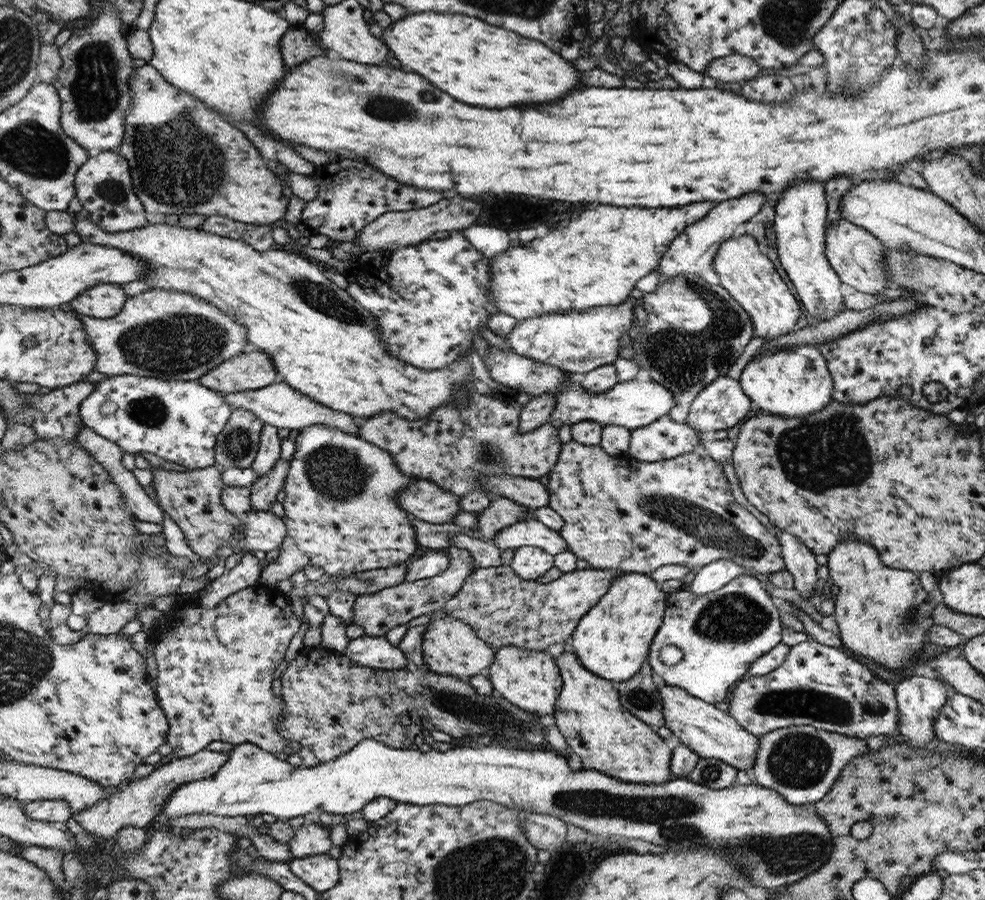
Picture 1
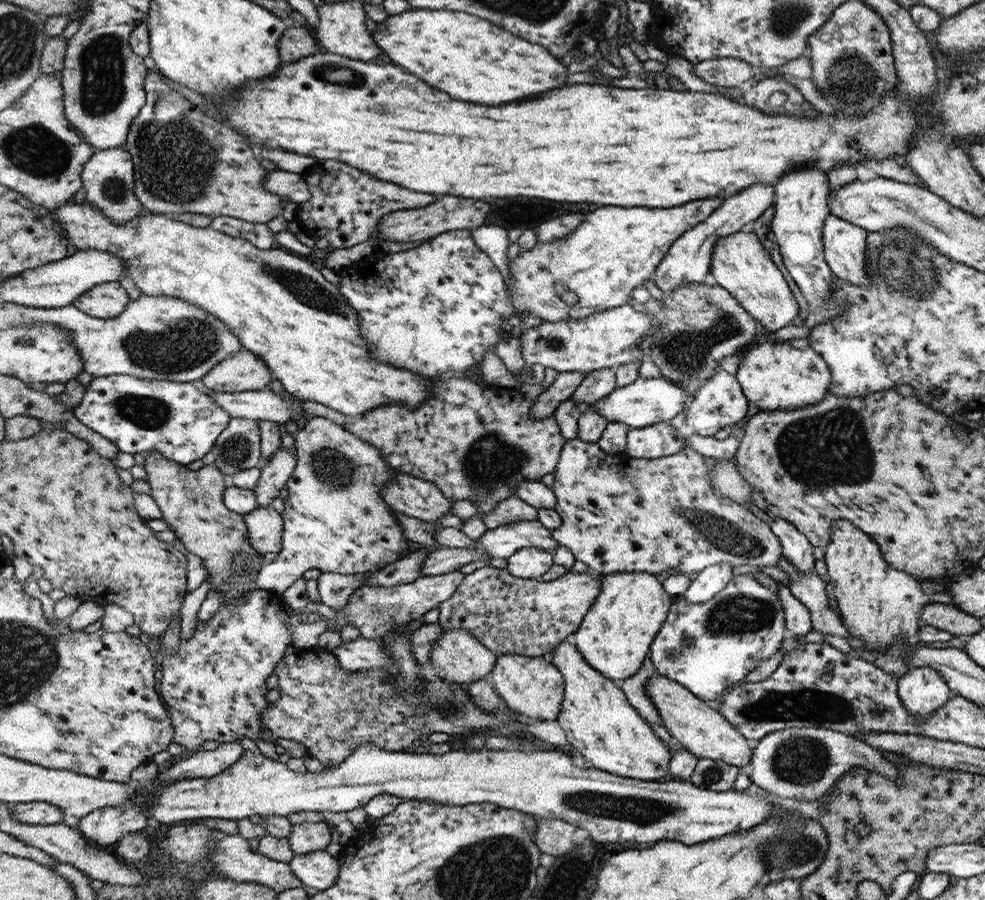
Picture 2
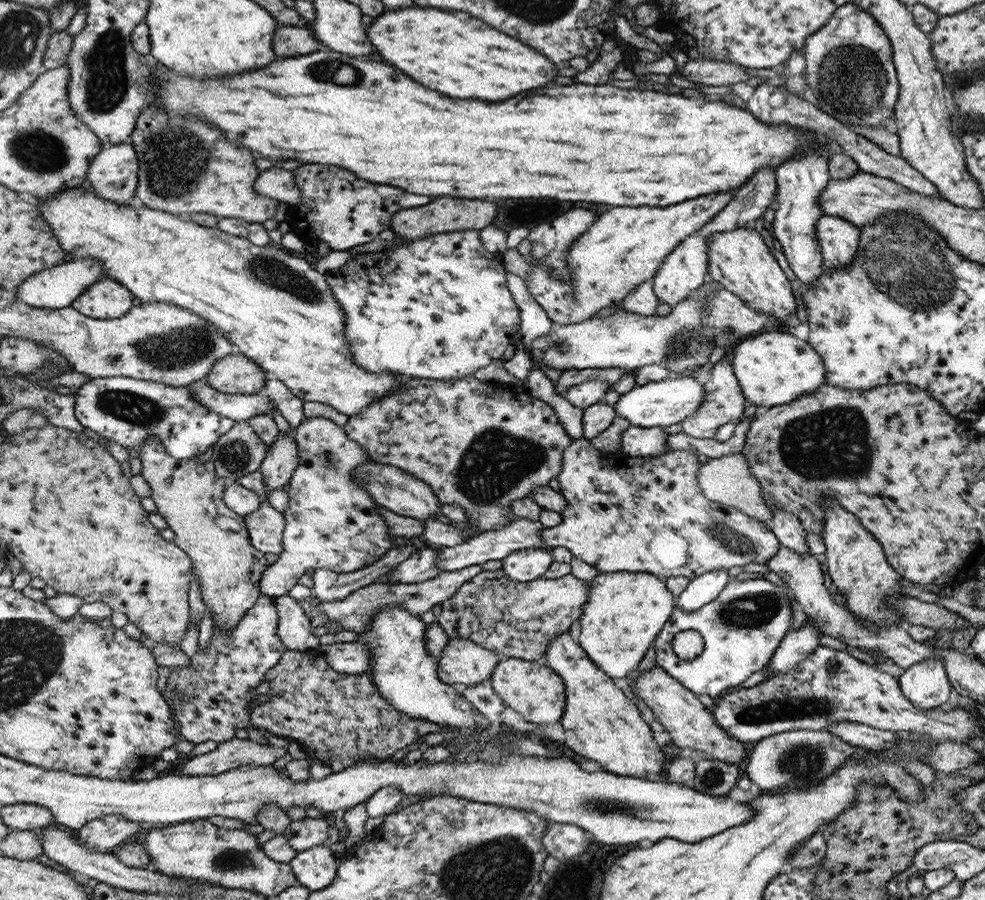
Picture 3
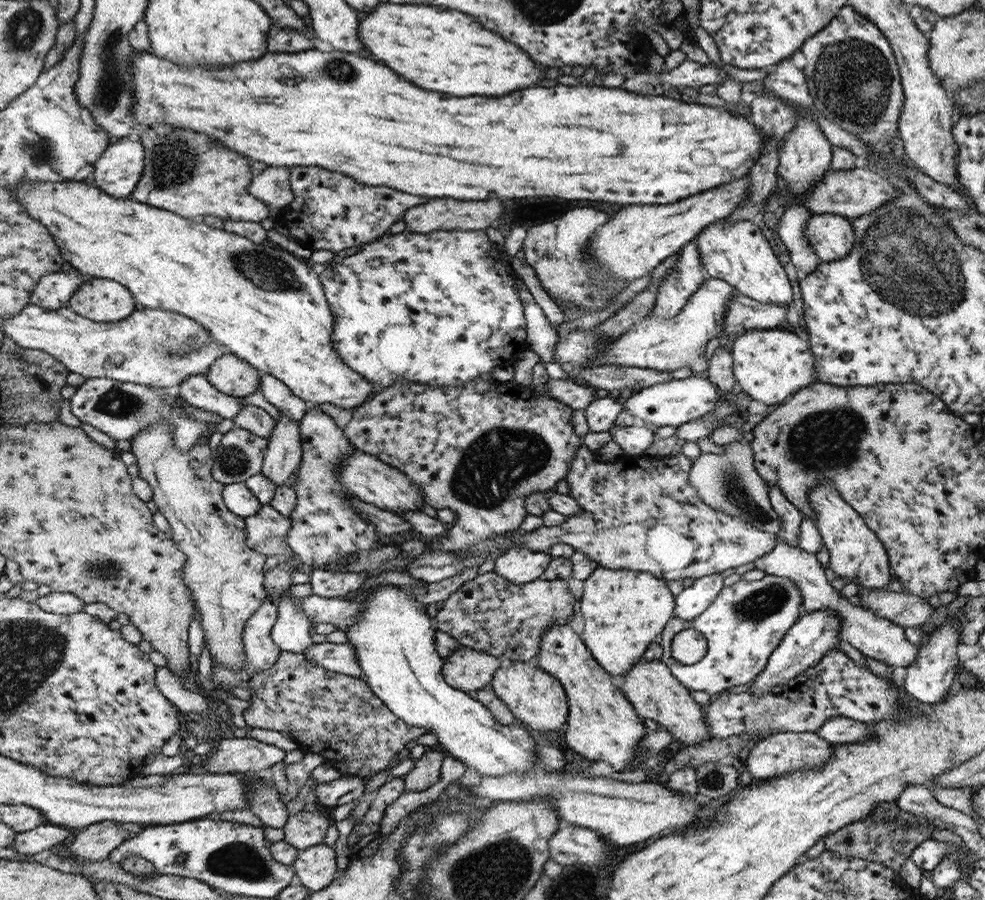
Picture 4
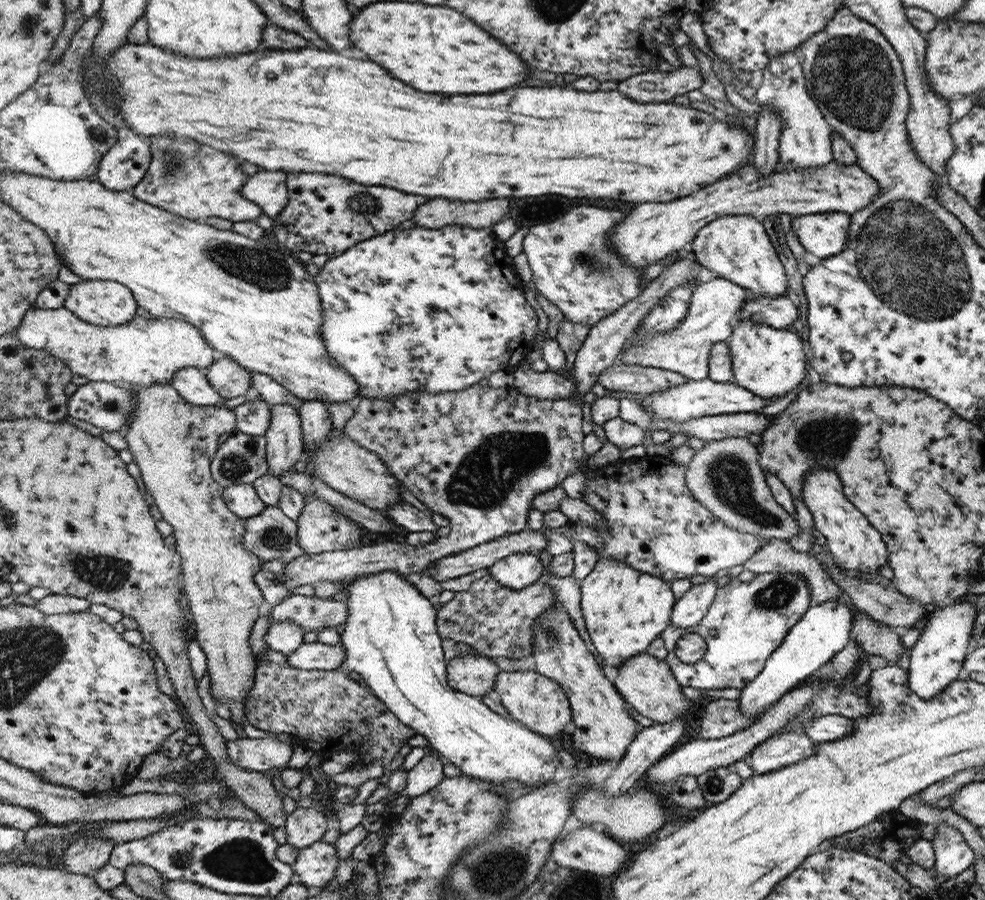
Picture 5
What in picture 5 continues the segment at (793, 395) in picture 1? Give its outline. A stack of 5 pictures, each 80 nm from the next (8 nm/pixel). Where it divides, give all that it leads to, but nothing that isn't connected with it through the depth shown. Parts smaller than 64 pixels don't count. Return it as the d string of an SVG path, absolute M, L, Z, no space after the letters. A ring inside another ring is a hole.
M741 320L733 326L728 347L735 383L758 396L772 399L792 395L794 386L798 386L806 376L804 346L794 330L777 329L756 321Z

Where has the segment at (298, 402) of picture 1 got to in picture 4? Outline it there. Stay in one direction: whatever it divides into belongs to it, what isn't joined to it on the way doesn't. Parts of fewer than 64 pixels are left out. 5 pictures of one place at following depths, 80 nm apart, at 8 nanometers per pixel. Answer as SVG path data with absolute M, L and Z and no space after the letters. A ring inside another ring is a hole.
M192 375L174 391L188 404L216 413L224 419L233 419L244 406L244 397L232 397L220 392L208 382L205 375Z

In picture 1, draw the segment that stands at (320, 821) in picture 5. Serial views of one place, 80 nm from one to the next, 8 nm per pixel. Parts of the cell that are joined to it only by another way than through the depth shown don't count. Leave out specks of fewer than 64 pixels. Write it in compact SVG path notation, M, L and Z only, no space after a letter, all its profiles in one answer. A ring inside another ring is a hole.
M304 824L295 830L289 849L295 859L326 854L332 845L330 832L322 824Z

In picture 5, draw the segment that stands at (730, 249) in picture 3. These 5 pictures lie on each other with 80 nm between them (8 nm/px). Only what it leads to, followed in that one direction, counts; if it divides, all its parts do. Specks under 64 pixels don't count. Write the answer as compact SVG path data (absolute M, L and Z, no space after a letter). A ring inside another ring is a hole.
M734 215L714 220L698 232L695 239L689 244L689 249L693 251L695 259L704 268L713 272L718 278L734 281L743 289L748 289L753 298L787 295L786 288L789 284L787 283L785 268L761 219L754 220L751 215Z

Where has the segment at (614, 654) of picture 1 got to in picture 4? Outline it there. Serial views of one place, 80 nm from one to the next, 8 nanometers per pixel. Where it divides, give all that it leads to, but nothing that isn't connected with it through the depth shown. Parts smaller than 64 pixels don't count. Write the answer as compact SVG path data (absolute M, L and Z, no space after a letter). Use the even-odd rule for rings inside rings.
M598 566L588 580L583 582L583 594L580 598L580 614L584 618L582 632L584 644L596 655L596 660L618 678L630 671L644 651L654 641L658 641L664 628L674 618L675 594L670 590L670 583L652 576L651 573L630 570L615 570Z

